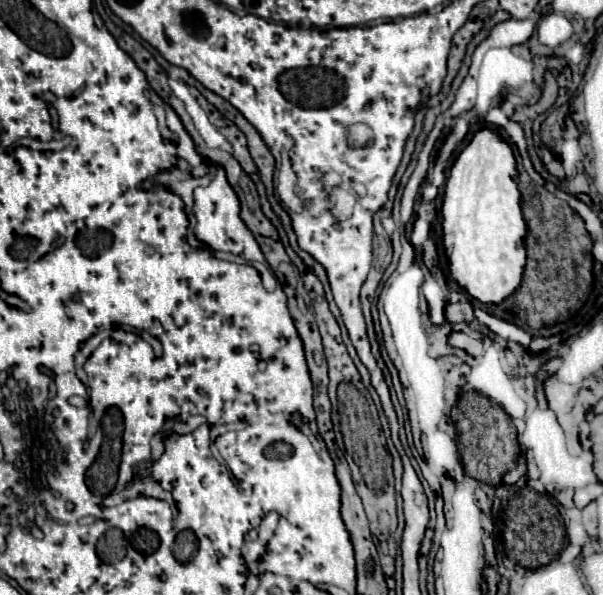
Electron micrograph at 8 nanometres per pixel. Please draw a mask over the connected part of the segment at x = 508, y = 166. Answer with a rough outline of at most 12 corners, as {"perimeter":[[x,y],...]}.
{"perimeter":[[480,128],[442,216],[452,278],[486,304],[526,264],[514,152]]}

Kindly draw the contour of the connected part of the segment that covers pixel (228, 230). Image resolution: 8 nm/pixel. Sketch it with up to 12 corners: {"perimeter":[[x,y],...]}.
{"perimeter":[[218,168],[194,190],[194,233],[212,250],[264,262]]}

